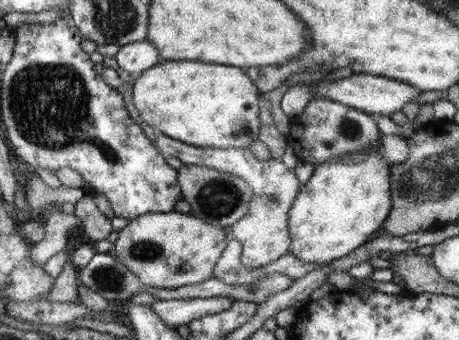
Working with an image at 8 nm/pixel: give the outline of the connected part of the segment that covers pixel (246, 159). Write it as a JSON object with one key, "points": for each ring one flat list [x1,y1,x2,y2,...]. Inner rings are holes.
{"points":[[153,132,153,142,164,156,175,156,182,164,206,166,238,176,252,188,248,213,232,224,230,233,241,243,241,264,247,268,263,268,285,256,292,250,292,240,288,229,289,210,293,206,301,188,295,171,288,168,281,159,261,160,256,157,250,147,235,148,203,148,169,138,163,133]]}

